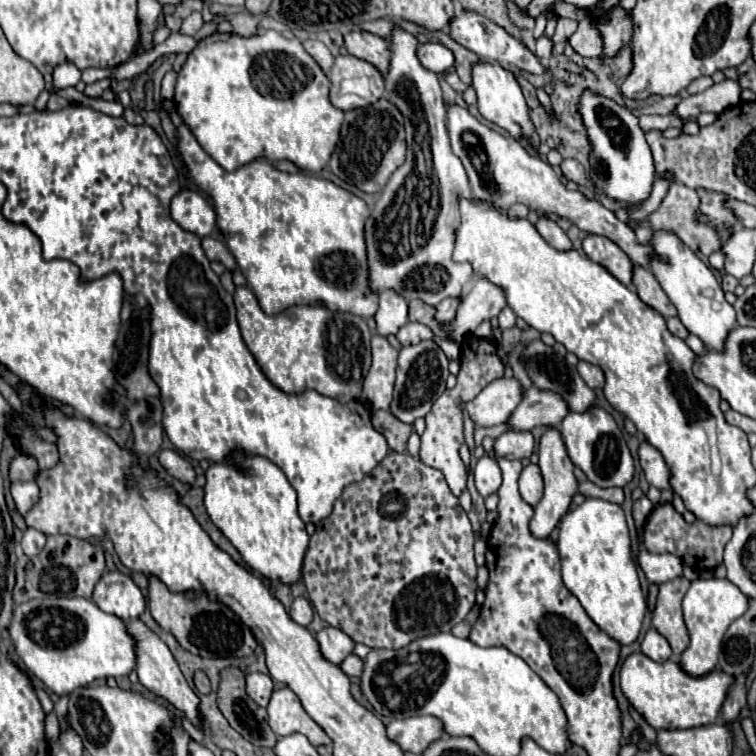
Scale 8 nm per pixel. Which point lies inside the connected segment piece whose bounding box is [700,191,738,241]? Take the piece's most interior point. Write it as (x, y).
(712, 210)

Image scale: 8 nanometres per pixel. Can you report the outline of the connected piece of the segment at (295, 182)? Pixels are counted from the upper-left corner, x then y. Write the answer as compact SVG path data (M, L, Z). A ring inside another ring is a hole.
M186 125L178 127L178 149L194 181L188 187L212 197L220 231L226 237L234 237L234 241L226 241L226 245L268 315L278 315L292 305L322 305L330 311L354 313L362 319L374 317L378 311L378 293L370 293L364 241L364 223L370 217L370 209L364 199L322 177L278 171L266 159L256 159L228 173L204 153Z

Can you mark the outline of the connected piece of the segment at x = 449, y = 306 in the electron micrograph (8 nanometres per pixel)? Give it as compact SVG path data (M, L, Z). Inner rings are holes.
M446 299L446 301L442 301L442 303L438 303L436 305L436 321L438 323L442 323L442 321L452 321L456 314L456 310L458 307L458 299Z

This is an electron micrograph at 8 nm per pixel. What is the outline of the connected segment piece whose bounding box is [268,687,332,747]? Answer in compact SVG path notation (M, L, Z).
M282 687L272 693L270 705L268 705L268 723L272 731L280 737L290 733L302 733L308 737L308 741L314 747L330 745L330 737L324 733L320 725L312 721L312 717L304 711L294 691L288 687Z

